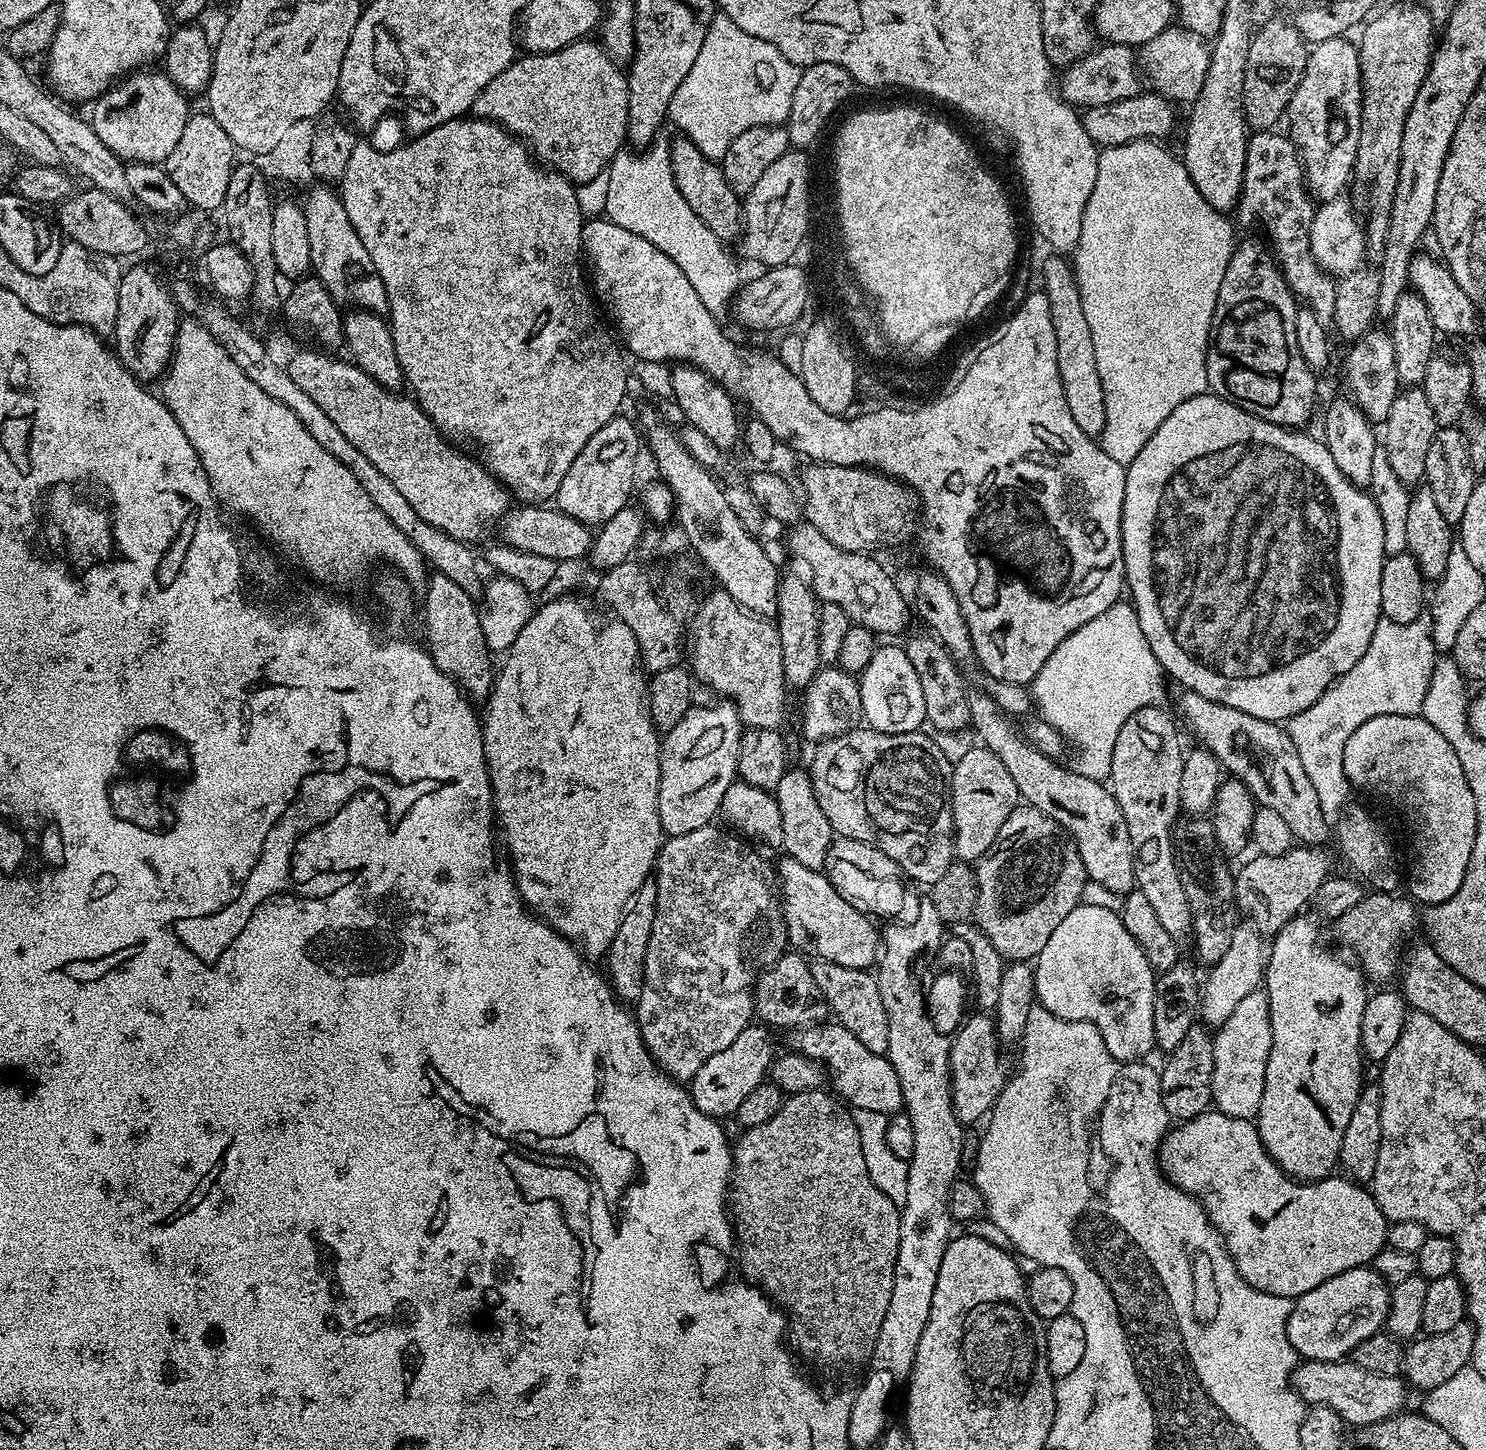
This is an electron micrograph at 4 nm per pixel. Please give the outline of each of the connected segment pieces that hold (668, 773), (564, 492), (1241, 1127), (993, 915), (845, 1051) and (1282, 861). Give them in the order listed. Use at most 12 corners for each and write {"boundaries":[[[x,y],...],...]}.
{"boundaries":[[[735,703],[689,708],[663,733],[665,837],[717,819],[737,779]],[[617,414],[570,462],[555,507],[589,526],[629,507],[642,452]],[[1253,1121],[1169,1127],[1158,1163],[1238,1274],[1306,1294],[1390,1221],[1344,1174],[1292,1179]],[[1025,802],[975,861],[971,919],[1028,962],[1083,901],[1078,846]],[[846,1026],[787,1033],[787,1047],[826,1066],[830,1088],[855,1110],[904,1107],[885,1054]],[[1320,846],[1253,855],[1236,906],[1264,934],[1305,911],[1329,878]]]}

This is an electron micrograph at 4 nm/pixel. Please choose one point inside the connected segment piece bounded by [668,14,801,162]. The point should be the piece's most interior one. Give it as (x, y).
(738, 82)

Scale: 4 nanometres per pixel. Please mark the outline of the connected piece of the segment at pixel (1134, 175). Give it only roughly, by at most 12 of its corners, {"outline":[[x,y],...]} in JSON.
{"outline":[[1154,140],[1100,152],[1070,260],[1134,462],[1209,391],[1233,221]]}

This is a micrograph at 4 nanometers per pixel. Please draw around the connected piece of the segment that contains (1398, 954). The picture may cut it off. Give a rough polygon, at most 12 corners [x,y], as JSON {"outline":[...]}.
{"outline":[[1372,890],[1336,918],[1360,971],[1384,986],[1418,928],[1407,895]]}

